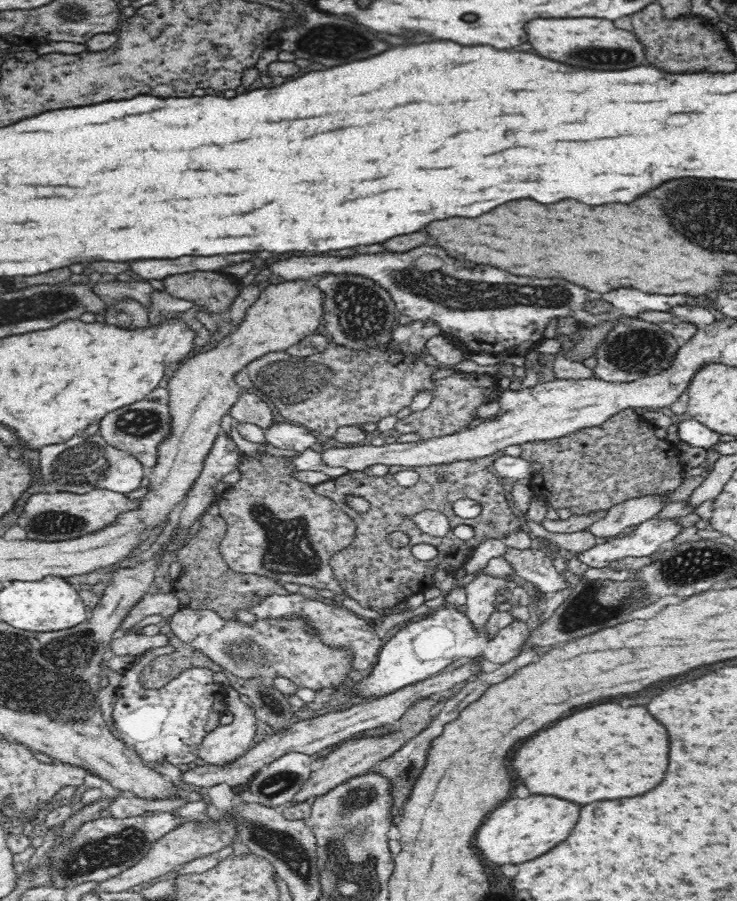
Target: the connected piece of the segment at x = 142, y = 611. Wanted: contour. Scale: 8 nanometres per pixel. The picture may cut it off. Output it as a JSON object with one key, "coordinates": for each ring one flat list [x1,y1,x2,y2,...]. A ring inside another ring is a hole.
{"coordinates":[[151,589,146,593,132,608,131,611,122,619,121,625,116,630,117,635,128,635,130,629,136,626,146,616,160,614,166,619,180,610,180,599,171,591,155,593]]}

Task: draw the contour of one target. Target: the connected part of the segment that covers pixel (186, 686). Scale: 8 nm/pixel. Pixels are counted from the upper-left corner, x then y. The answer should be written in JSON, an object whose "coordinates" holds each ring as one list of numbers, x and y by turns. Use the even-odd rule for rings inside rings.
{"coordinates":[[172,645,149,648,136,657,132,666,122,675,112,717,120,741,133,749,142,761,148,764,170,762,185,769,192,767,194,760,199,758,204,736,218,727,220,718,228,712,228,688,214,682,214,673,210,669,198,667,184,670,159,690,143,688,139,682,143,668,156,656,169,655,173,651]]}

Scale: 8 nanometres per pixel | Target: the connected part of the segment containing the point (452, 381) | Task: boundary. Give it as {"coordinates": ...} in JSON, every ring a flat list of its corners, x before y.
{"coordinates":[[456,371,448,378,435,380,435,392,429,406,422,411,411,412,411,415,398,419,395,429,400,434,416,432,421,439,430,440,430,438,446,436,466,428,468,424,475,422,474,413,478,406,497,400,500,390,496,377,497,375]]}

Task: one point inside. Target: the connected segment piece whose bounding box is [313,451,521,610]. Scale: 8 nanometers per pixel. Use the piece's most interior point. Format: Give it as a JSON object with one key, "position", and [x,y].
{"position":[376,576]}

